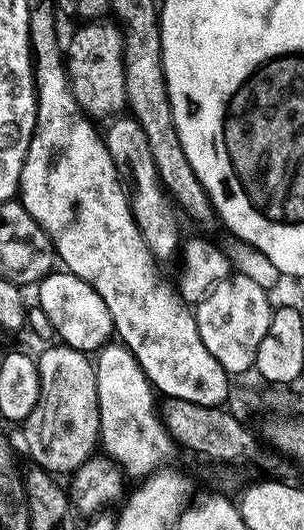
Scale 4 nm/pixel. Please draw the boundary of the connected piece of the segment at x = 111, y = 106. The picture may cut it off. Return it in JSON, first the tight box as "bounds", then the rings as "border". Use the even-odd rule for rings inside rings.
{"bounds":[66,19,126,118],"border":[[[96,19],[81,25],[84,26],[66,41],[66,68],[72,94],[89,118],[115,118],[126,109],[124,34],[112,19]]]}

